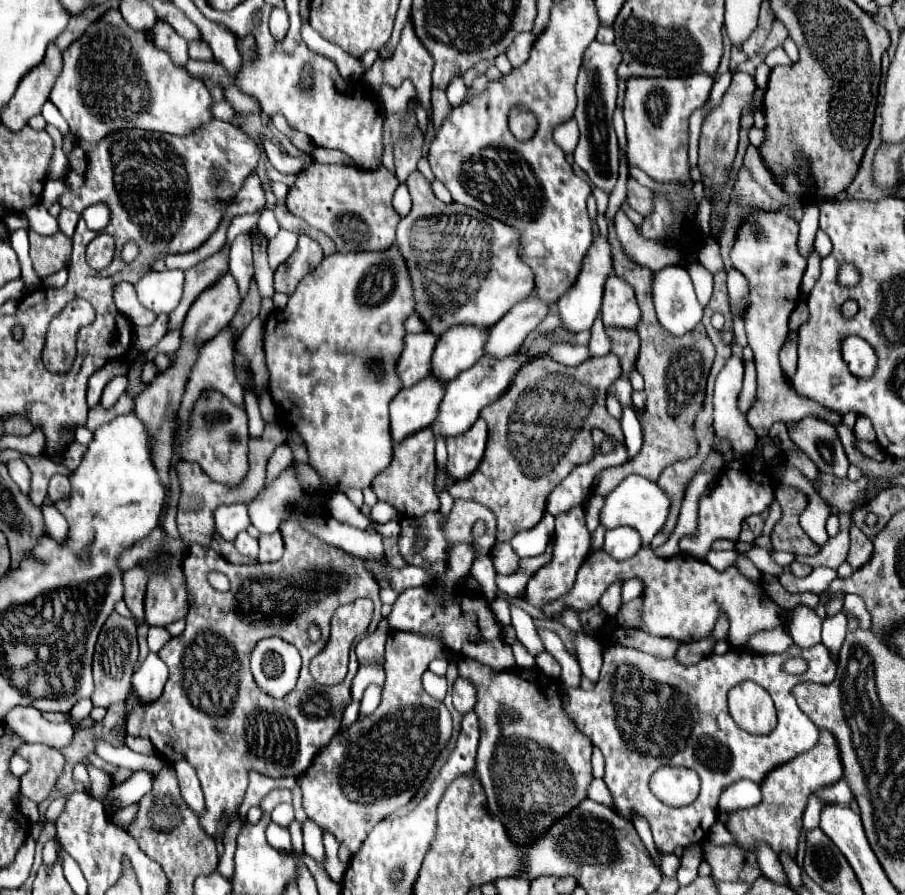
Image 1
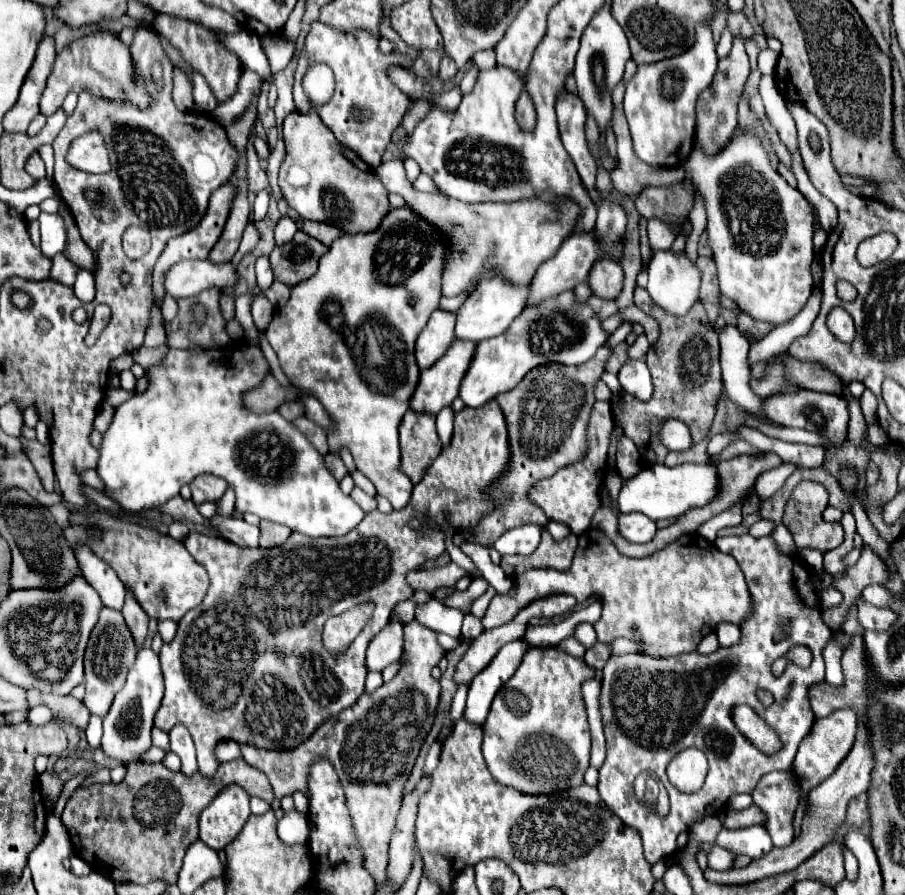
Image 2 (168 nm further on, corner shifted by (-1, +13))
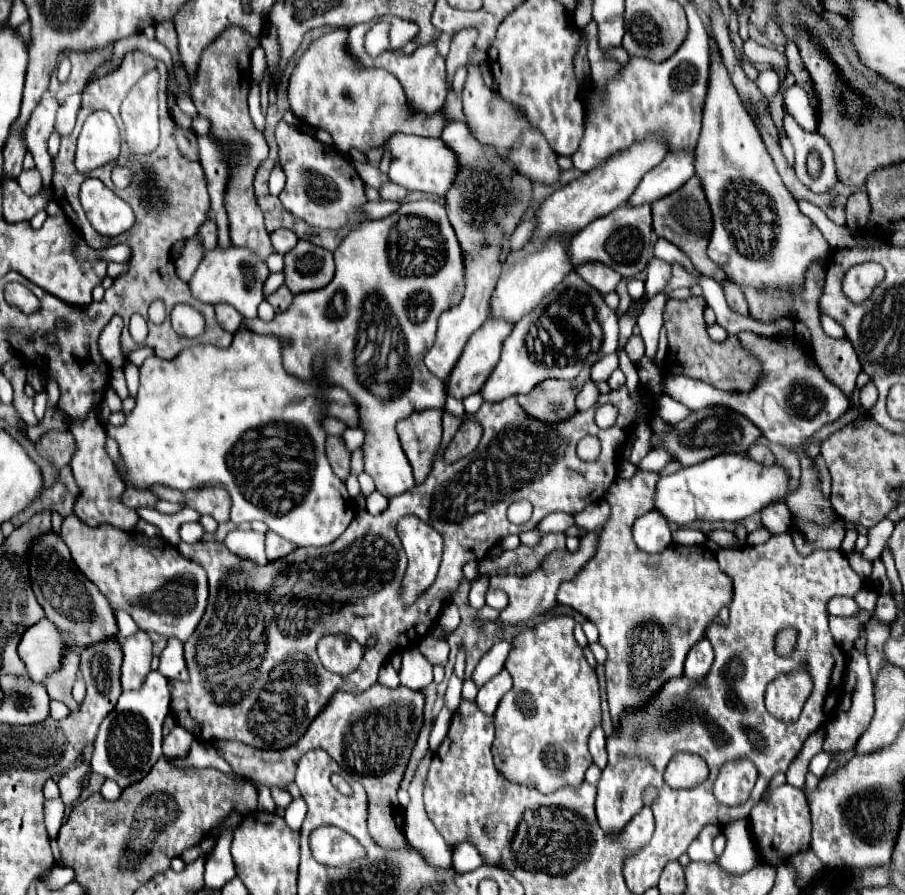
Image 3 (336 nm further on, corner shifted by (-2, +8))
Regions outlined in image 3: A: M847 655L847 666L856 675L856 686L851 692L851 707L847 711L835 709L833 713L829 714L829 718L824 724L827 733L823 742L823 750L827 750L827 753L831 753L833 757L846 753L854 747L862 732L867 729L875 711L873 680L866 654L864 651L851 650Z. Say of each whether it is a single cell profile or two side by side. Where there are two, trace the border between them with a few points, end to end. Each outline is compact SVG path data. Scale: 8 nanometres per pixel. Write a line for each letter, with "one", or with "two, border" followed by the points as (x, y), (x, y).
A: one

